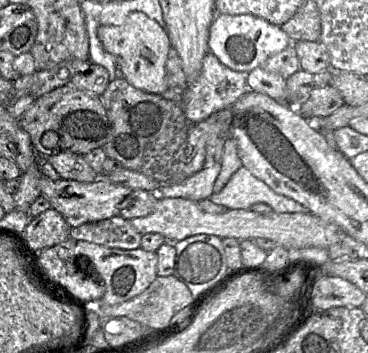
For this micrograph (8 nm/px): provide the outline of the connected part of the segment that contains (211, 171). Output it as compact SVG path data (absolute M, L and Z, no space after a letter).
M221 164L205 166L196 174L174 184L162 184L157 191L159 198L185 198L196 202L210 199L214 183L221 171Z

